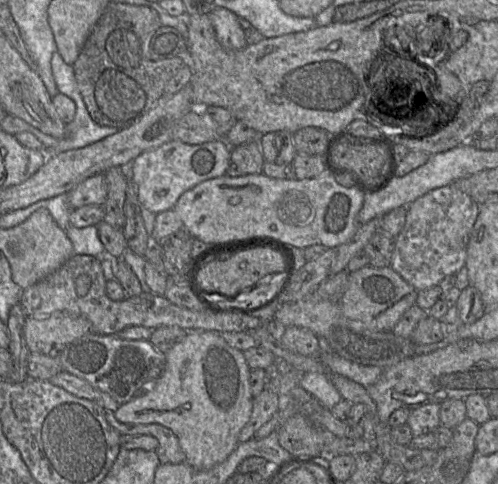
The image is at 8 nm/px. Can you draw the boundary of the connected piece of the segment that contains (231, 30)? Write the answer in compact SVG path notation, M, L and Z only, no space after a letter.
M214 7L209 13L209 19L217 40L224 49L235 51L247 45L245 31L242 29L236 14L225 8Z

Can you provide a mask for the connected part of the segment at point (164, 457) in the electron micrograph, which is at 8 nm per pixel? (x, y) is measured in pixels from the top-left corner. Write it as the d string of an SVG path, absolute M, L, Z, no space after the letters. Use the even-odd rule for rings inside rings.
M106 411L107 422L122 436L151 435L158 441L155 450L160 464L180 464L186 460L176 435L160 424L124 424L119 422L113 412Z

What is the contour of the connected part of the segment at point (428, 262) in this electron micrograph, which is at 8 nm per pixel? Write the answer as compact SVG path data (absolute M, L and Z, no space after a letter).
M454 184L434 189L419 197L407 207L404 227L395 238L390 267L417 291L439 285L444 277L456 274L465 265L467 245L478 212L479 204Z

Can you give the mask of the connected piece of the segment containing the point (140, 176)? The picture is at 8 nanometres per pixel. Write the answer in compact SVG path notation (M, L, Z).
M215 139L202 144L187 144L177 140L169 142L136 157L127 170L128 181L137 187L138 200L154 214L173 208L178 198L187 190L208 179L225 175L230 161L231 147L225 139Z

